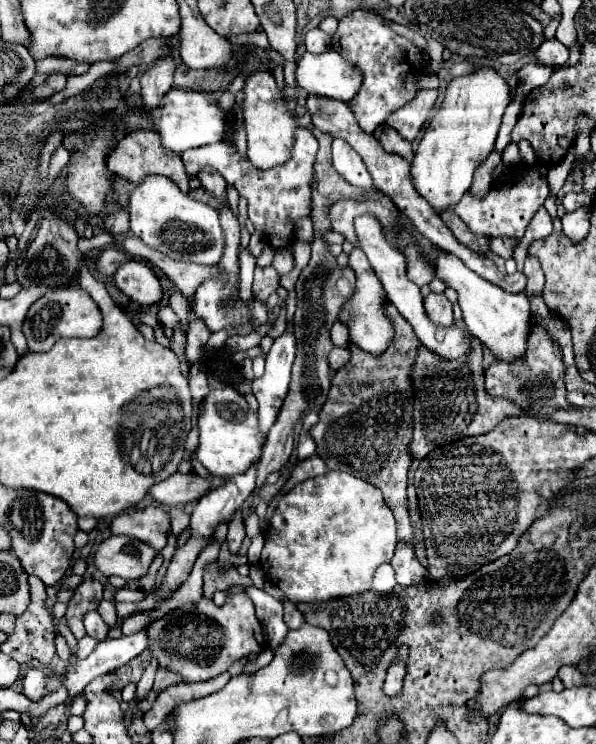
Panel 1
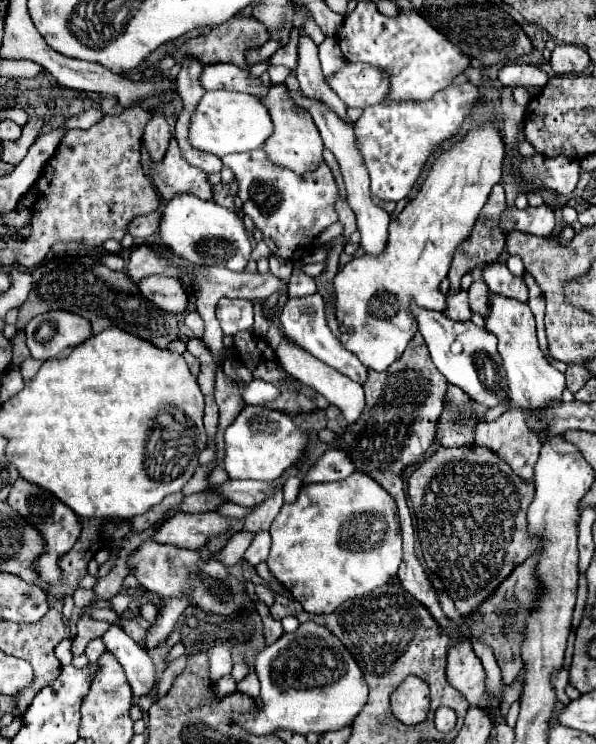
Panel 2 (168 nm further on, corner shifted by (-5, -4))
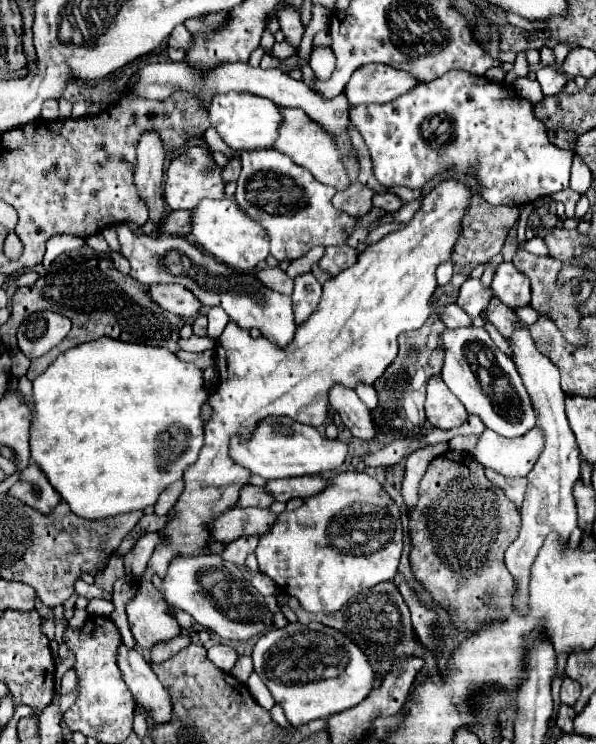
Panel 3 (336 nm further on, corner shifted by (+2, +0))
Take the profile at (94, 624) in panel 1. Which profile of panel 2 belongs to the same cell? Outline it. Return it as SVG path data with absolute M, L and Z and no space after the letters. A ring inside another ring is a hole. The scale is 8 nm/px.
M111 625L101 637L109 653L113 653L127 673L133 695L145 695L155 685L155 667L151 657L139 647L119 625Z

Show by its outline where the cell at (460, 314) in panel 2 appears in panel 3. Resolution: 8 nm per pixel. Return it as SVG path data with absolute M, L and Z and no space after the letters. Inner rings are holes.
M468 279L460 289L458 305L474 319L488 307L492 297L494 297L494 291L490 291L490 287L486 287L486 285L482 285L480 279Z

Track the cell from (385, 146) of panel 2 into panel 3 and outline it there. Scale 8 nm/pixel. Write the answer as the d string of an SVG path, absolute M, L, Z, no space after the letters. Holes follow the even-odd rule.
M448 71L446 75L430 81L430 83L420 83L418 87L414 87L410 93L390 101L390 103L384 103L384 105L358 105L358 107L351 107L349 110L349 118L354 127L360 131L360 135L364 137L368 149L370 149L370 155L372 155L372 165L374 165L374 175L376 179L384 185L384 187L394 187L394 185L404 185L404 187L412 187L412 189L418 189L418 187L424 187L430 179L434 179L436 175L442 175L444 171L452 169L456 171L458 175L470 175L478 181L478 195L490 203L490 205L514 205L514 207L522 207L526 203L534 203L536 199L540 197L550 197L562 189L568 187L568 181L570 181L570 165L572 165L572 157L574 153L572 151L562 151L558 149L556 145L552 145L548 141L548 135L546 135L546 127L544 123L534 115L534 105L520 97L518 93L510 93L508 87L502 87L494 81L488 81L486 77L476 77L472 73L466 73L466 71ZM428 119L428 139L422 137L422 123Z

